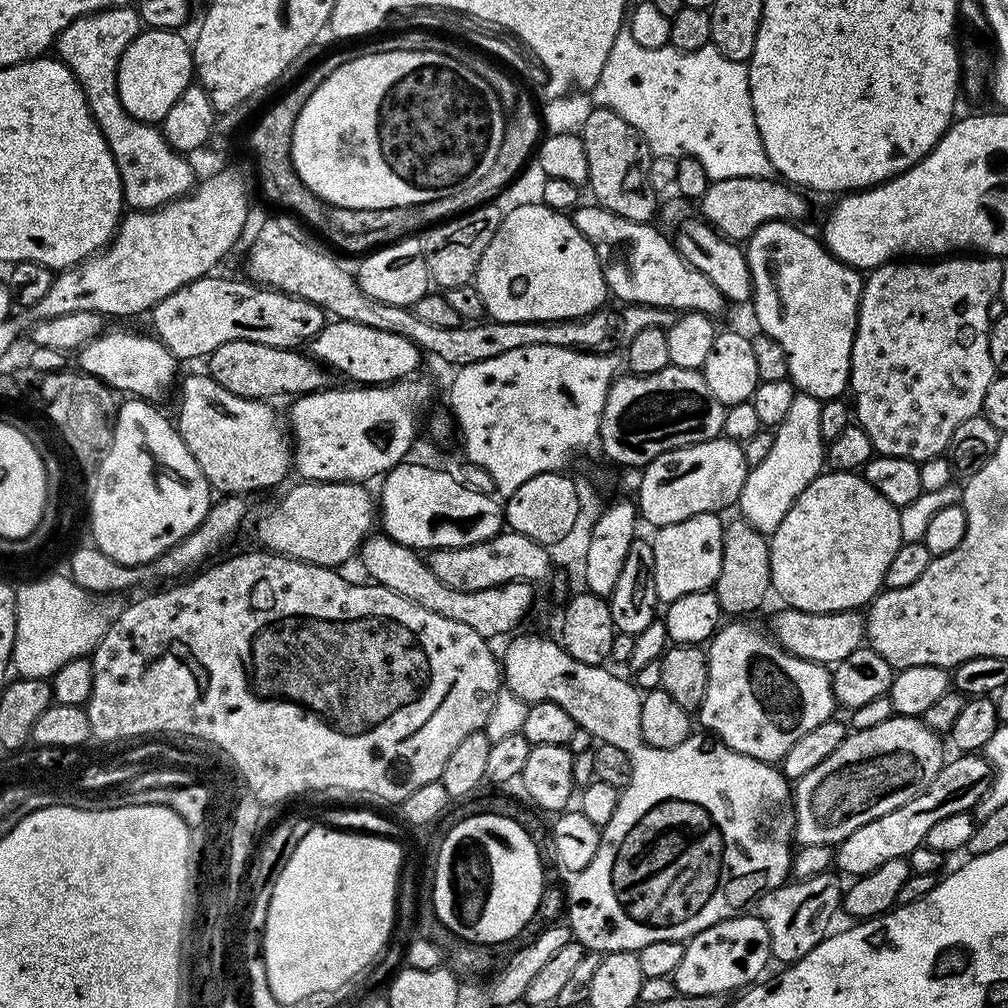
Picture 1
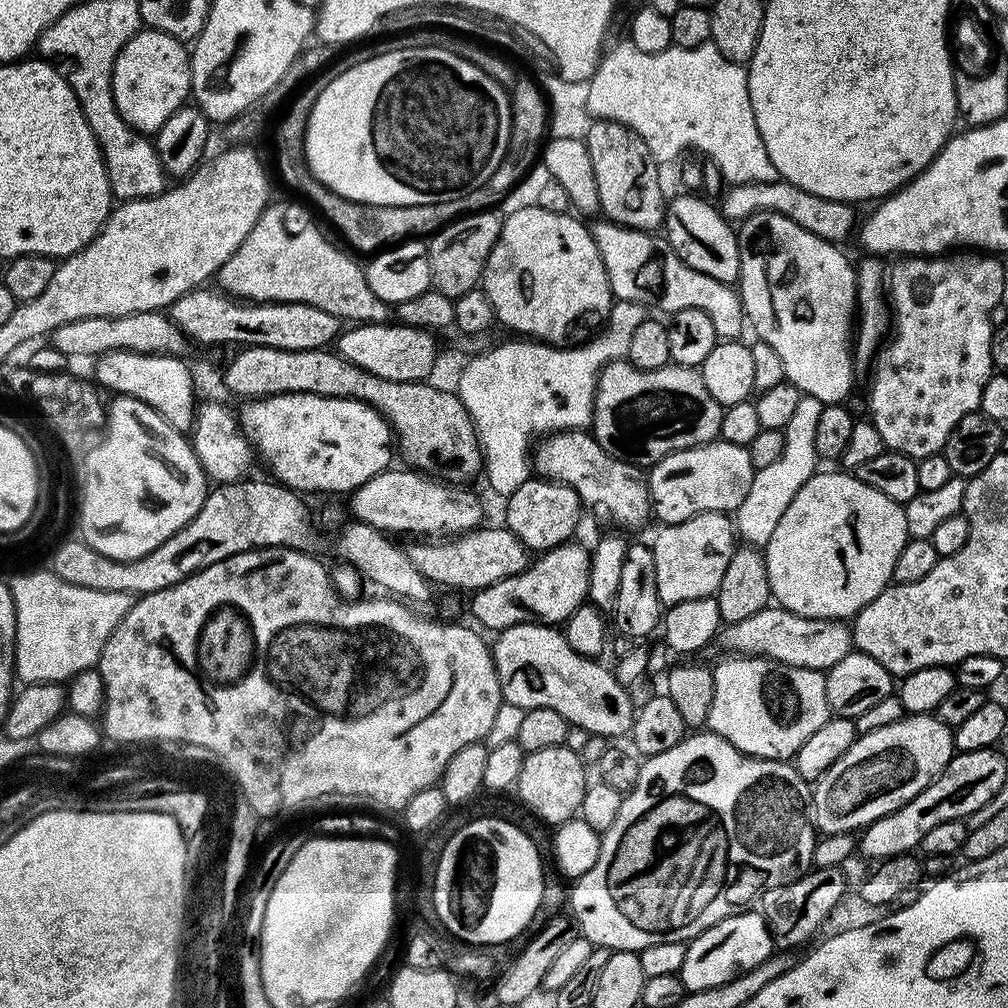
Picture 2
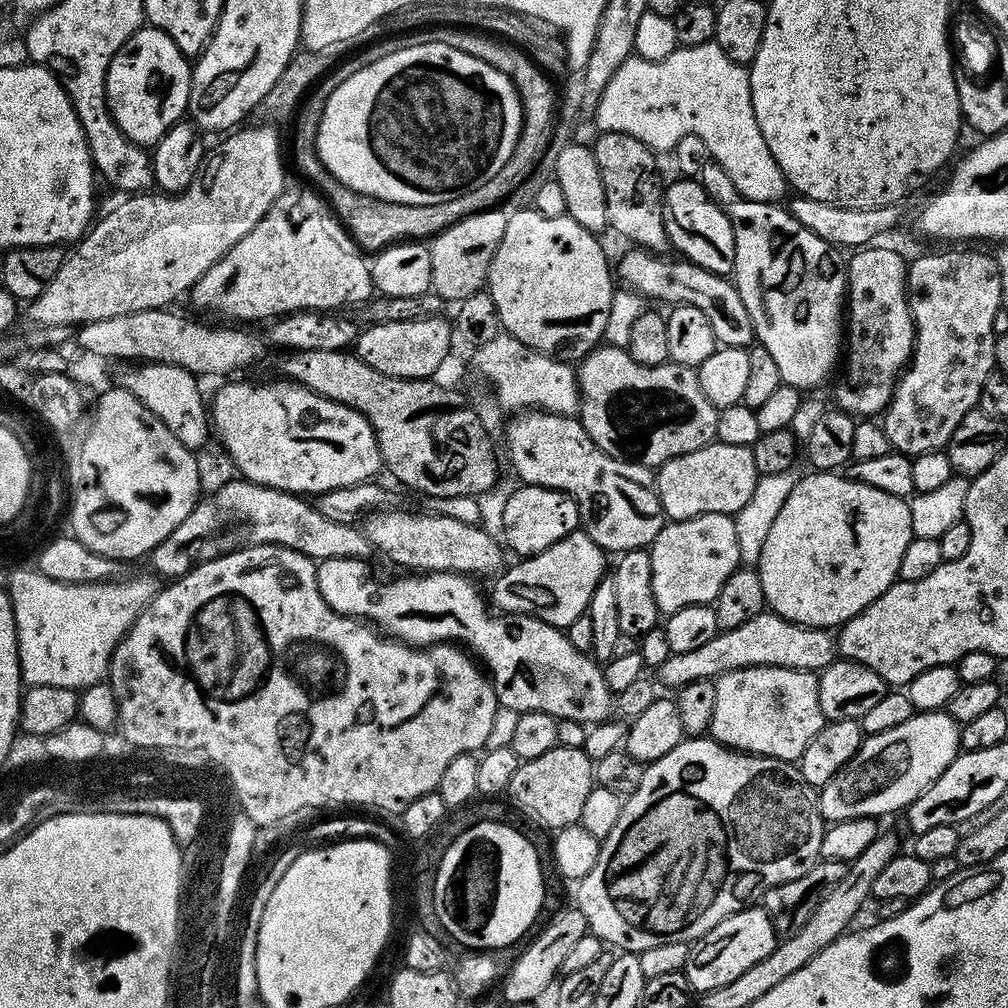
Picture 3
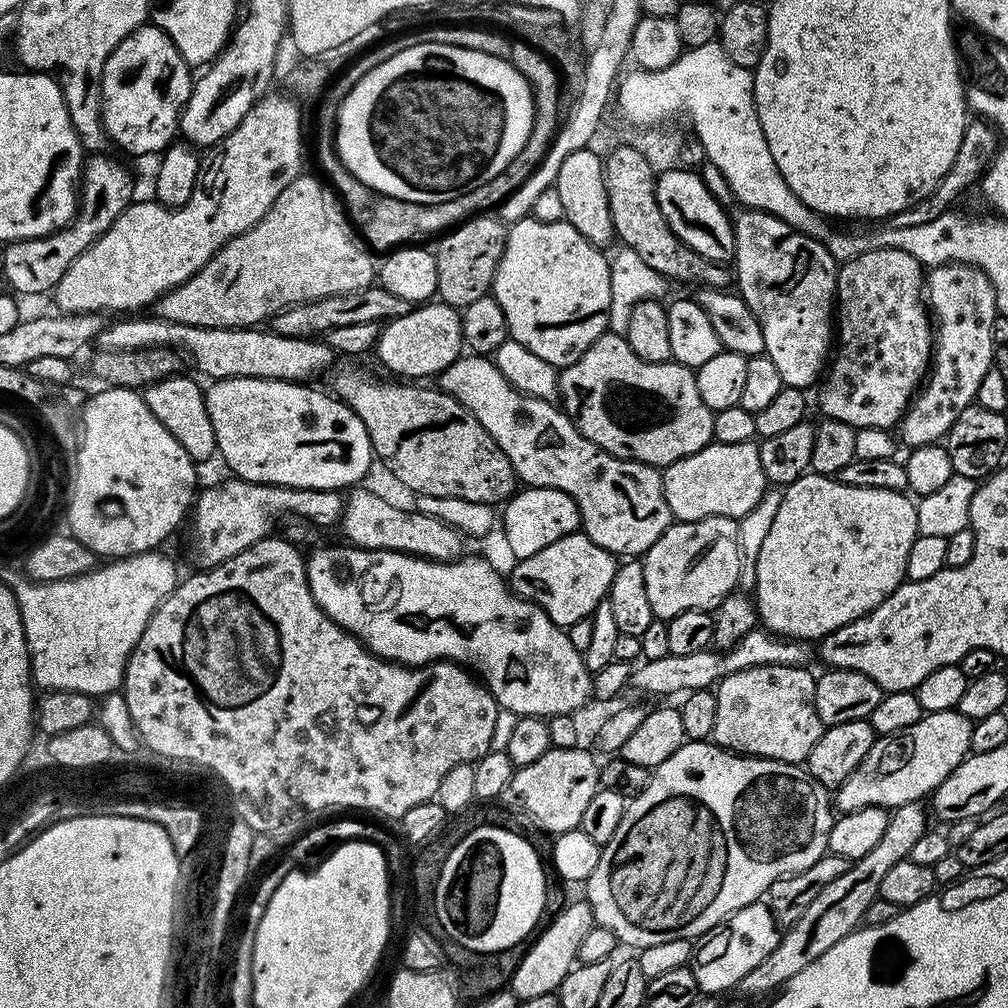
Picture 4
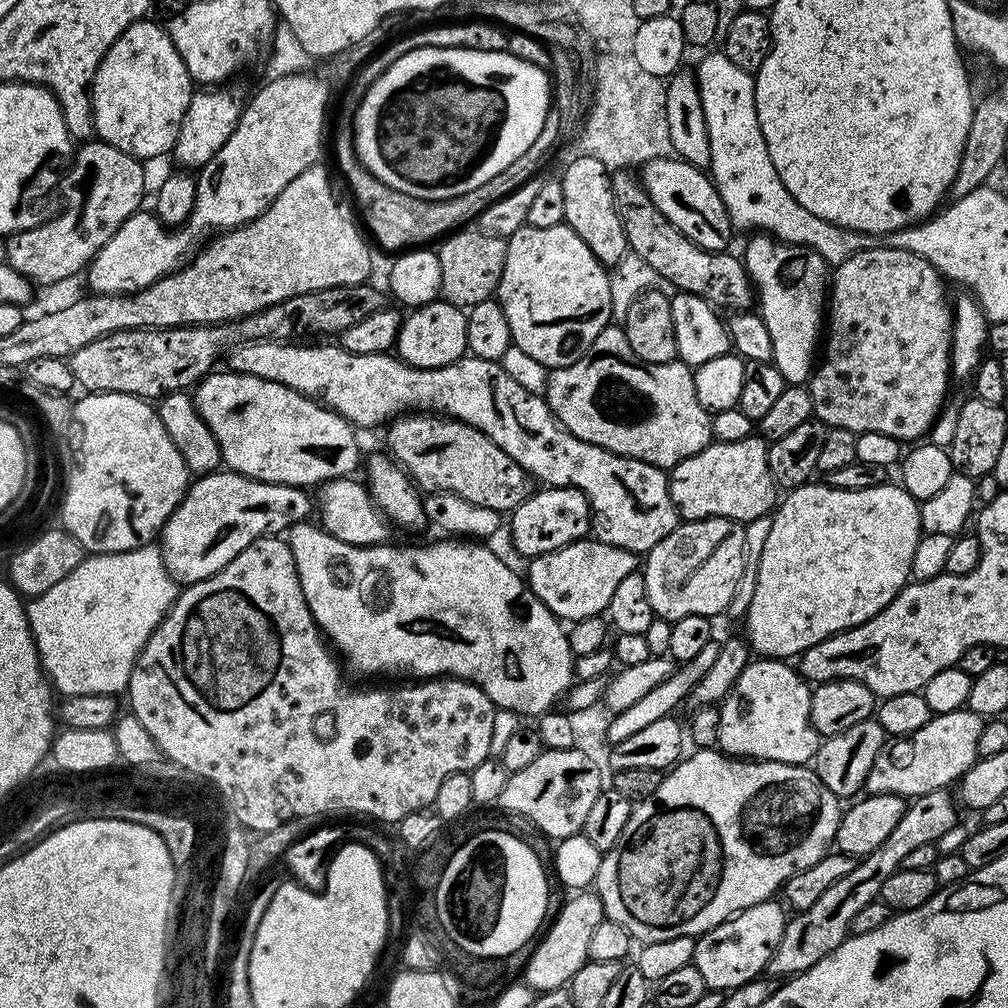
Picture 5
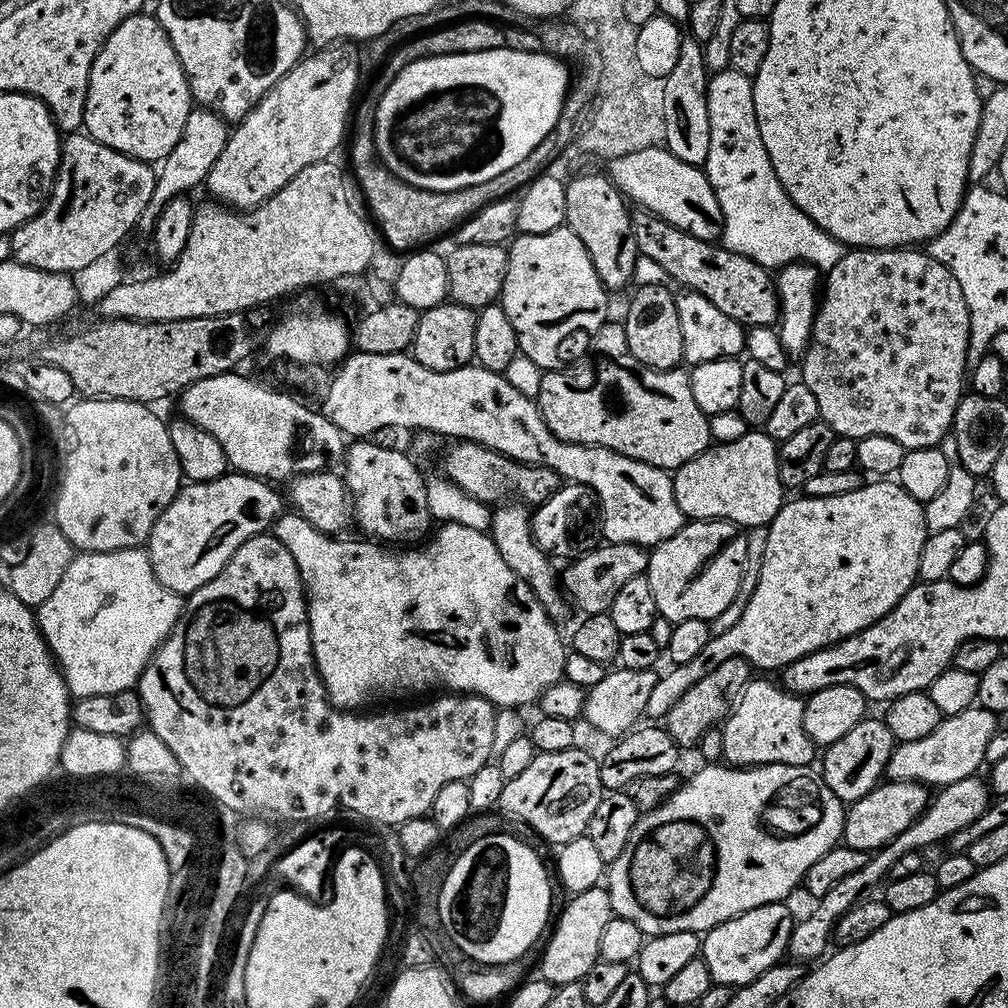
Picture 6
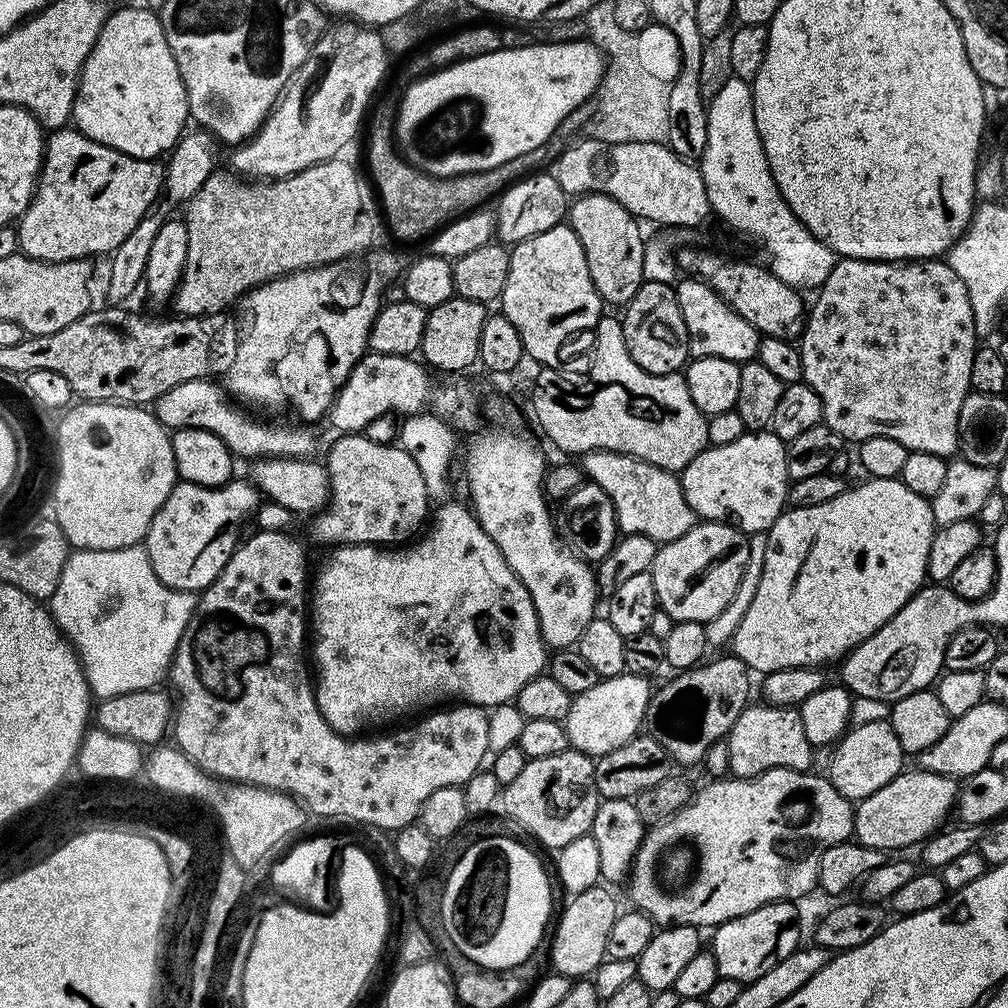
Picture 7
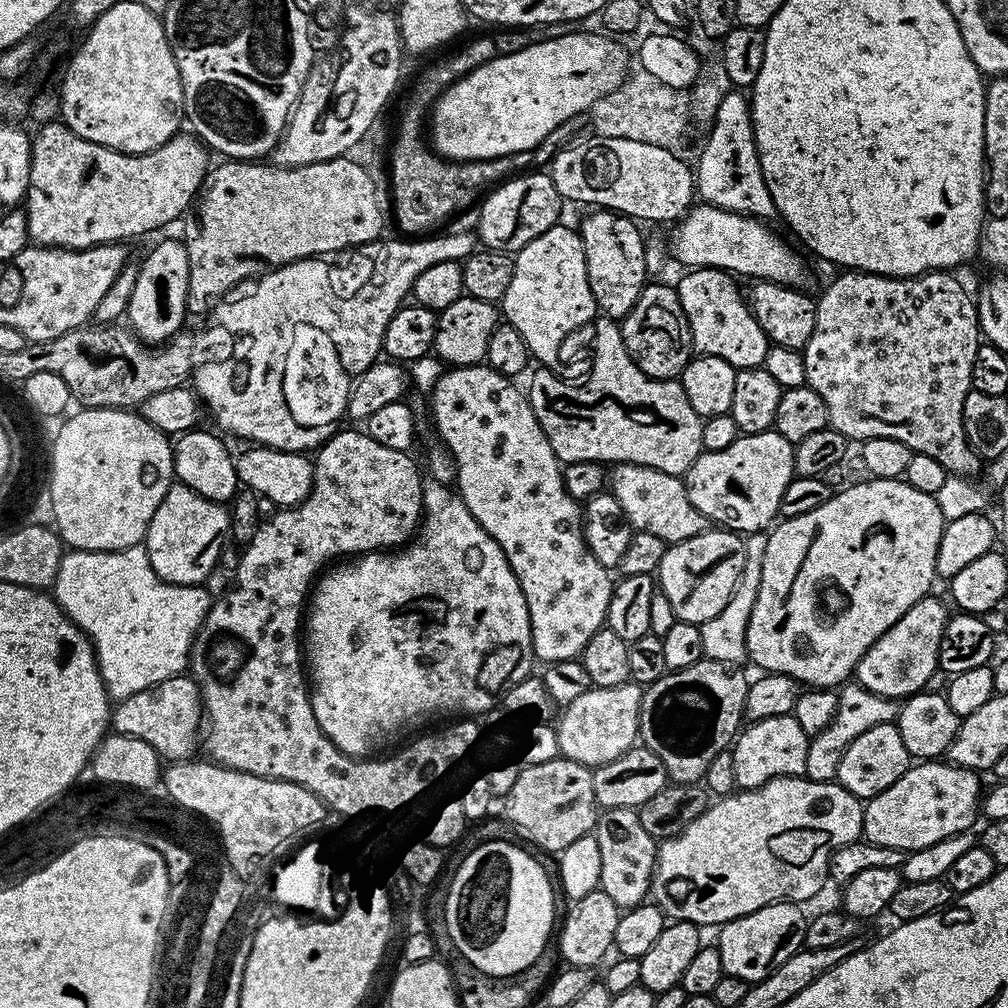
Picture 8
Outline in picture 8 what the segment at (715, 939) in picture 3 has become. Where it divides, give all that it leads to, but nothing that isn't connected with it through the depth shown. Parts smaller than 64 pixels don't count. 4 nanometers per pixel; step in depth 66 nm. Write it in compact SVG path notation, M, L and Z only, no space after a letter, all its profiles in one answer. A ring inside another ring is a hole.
M781 902L779 904L767 904L754 914L739 916L723 925L719 929L720 941L718 947L722 954L722 966L725 976L742 978L748 981L749 985L764 980L786 958L790 958L801 948L805 947L804 935L808 929L809 917L799 903Z

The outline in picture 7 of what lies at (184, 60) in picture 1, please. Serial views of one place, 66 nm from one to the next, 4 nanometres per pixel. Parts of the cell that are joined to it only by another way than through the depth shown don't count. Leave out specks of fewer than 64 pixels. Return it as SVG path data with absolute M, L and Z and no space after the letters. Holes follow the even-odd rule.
M147 6L115 9L80 71L71 118L76 131L136 160L156 160L171 153L189 120L186 86L159 15Z

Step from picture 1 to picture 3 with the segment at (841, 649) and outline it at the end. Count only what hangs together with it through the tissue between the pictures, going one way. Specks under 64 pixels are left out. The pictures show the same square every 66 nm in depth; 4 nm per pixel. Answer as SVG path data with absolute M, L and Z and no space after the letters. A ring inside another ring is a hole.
M765 610L750 618L750 622L742 622L742 626L717 632L710 642L706 642L706 646L698 646L698 650L686 650L686 654L681 656L669 656L666 662L662 662L658 676L666 687L679 690L695 680L715 681L716 677L739 668L778 666L819 673L821 668L830 666L837 656L836 637L829 629L807 628Z

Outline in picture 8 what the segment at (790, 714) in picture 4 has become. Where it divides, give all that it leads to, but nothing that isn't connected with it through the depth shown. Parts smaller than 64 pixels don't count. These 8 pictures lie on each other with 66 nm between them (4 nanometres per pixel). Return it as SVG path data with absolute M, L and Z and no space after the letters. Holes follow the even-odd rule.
M795 715L751 721L730 748L737 789L761 788L766 782L783 776L804 776L809 739Z

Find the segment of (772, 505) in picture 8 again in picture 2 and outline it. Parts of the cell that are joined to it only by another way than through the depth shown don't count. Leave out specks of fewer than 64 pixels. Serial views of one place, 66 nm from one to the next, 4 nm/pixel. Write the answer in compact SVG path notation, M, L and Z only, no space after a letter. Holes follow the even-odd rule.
M719 438L711 444L670 454L651 465L646 476L653 517L665 525L686 522L686 518L694 518L703 512L735 513L750 490L753 471L747 448Z

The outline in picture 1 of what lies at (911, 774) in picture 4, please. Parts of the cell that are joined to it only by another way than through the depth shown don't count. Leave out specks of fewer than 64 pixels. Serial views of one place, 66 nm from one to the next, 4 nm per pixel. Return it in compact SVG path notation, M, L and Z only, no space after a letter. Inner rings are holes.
M895 714L878 726L870 726L870 730L849 731L838 750L834 750L834 754L830 754L826 762L818 762L814 770L806 773L801 780L795 781L795 839L800 839L801 845L835 846L841 844L850 834L854 834L858 826L866 826L866 822L874 822L874 818L882 818L882 814L890 814L890 810L898 810L898 806L910 802L910 798L918 795L946 763L940 740L938 733L924 725L923 719Z

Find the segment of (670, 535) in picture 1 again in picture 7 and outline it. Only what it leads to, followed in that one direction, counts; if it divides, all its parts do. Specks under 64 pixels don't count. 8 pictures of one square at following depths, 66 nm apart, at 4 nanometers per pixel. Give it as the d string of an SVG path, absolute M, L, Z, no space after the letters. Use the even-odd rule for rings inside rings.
M697 522L682 538L657 547L651 573L659 611L670 614L674 622L705 625L718 618L718 614L730 606L730 598L734 598L734 590L738 590L738 582L742 582L747 561L748 536L745 533L733 524Z

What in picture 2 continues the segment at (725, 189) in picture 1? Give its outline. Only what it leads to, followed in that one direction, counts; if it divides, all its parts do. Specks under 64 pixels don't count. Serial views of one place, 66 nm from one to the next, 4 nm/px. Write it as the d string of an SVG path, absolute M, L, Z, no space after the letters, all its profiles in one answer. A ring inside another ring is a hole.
M774 179L762 184L733 184L723 193L718 207L725 220L741 222L756 212L777 212L808 230L818 238L826 239L832 244L843 245L848 235L858 228L858 216L851 203L846 200L818 198L818 194L810 194L810 190L802 190L802 186L794 186L794 182Z

